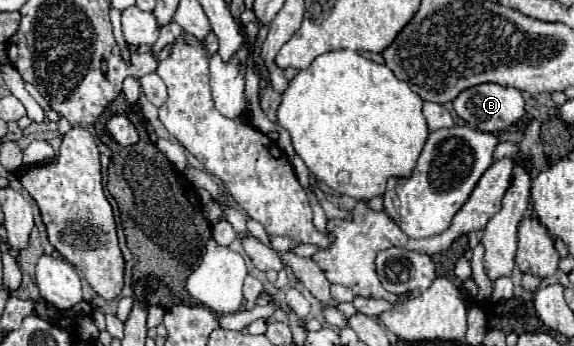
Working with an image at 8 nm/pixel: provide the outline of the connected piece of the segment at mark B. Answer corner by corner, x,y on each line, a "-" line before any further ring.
481,83
481,85
475,85
475,87
469,87
469,89
461,91
455,97
453,107
455,107
455,113
461,119
465,119
469,127
489,131
489,133
503,131
511,123
521,121
523,115
525,115
525,101
521,97
521,91
517,91
515,87
497,85
497,83

